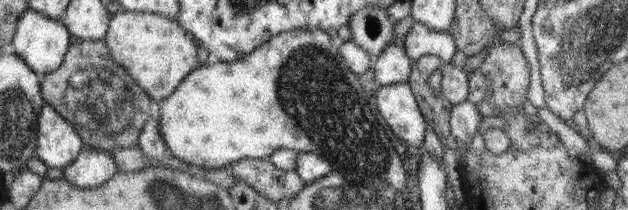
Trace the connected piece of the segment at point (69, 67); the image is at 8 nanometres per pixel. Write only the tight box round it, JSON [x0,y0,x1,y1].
[40,40,155,152]

